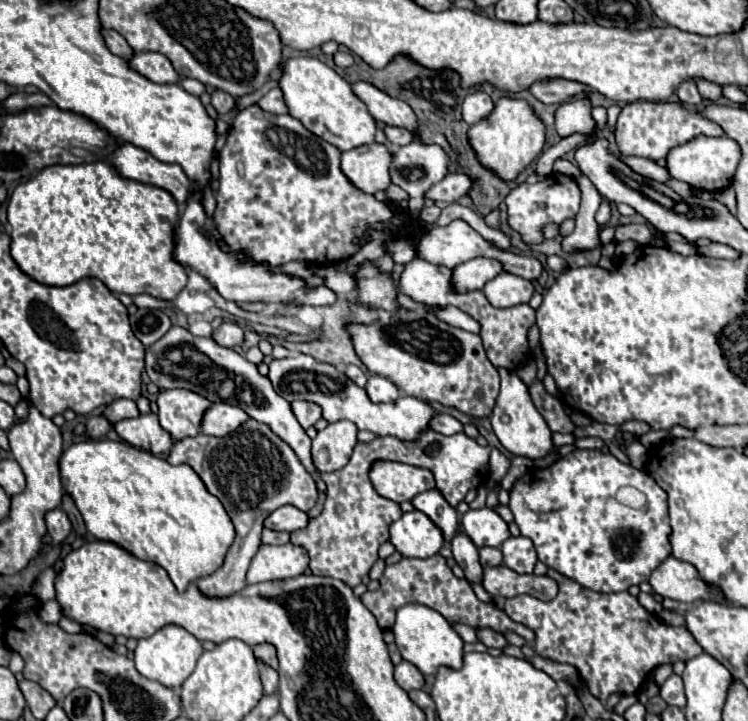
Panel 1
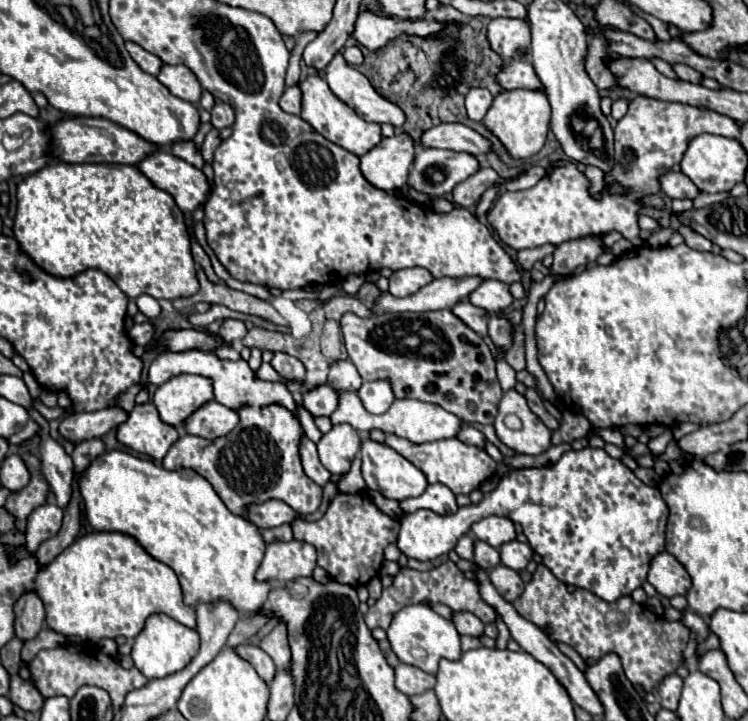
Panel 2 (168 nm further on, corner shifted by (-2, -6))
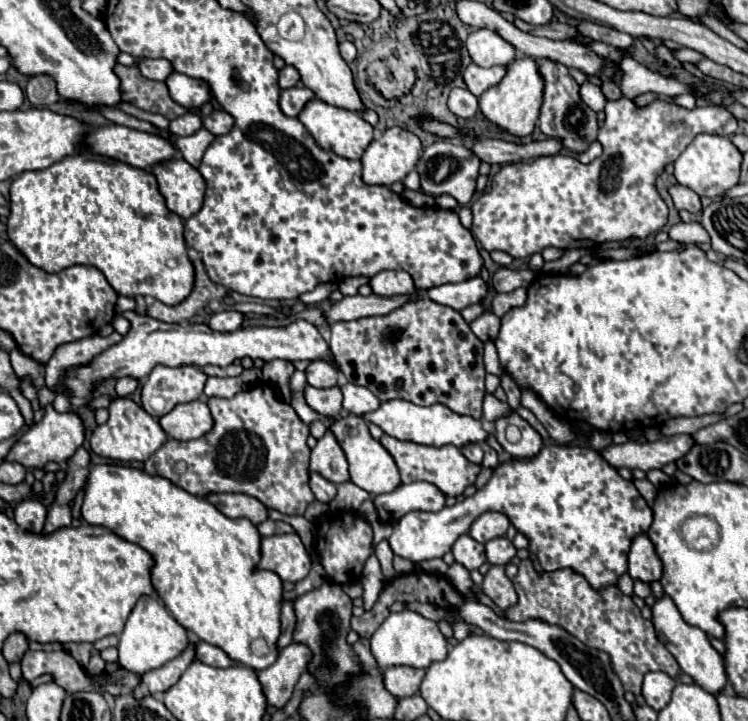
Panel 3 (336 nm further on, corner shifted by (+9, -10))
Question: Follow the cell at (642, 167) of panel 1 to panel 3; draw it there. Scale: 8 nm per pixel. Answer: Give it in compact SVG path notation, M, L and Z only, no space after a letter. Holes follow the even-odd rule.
M677 184L677 186L673 186L669 190L669 194L671 194L677 210L687 210L687 212L693 212L693 214L699 214L703 210L701 198L691 188L687 188L687 186Z

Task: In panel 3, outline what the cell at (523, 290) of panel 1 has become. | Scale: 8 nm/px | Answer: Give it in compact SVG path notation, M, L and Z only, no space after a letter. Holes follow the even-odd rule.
M475 276L457 284L441 284L441 286L433 286L427 290L427 296L443 306L455 308L455 310L463 310L469 304L477 304L487 296L487 286L485 282Z

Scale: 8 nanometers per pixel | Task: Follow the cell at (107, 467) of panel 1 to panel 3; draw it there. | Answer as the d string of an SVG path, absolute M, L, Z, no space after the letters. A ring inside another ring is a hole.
M99 464L91 468L81 514L89 524L105 526L119 538L133 542L151 554L153 588L163 606L185 630L193 632L199 640L221 648L237 664L245 664L257 672L277 660L283 580L271 570L257 568L261 558L261 536L251 520L227 518L205 498L193 496L161 476L149 476L143 470L119 464ZM259 638L269 646L265 656L253 652L253 642Z

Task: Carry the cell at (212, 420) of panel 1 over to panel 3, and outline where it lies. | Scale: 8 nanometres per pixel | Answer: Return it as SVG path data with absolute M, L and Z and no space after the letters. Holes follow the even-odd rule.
M193 400L177 404L177 408L159 418L159 424L175 440L195 440L213 428L213 418L205 402Z

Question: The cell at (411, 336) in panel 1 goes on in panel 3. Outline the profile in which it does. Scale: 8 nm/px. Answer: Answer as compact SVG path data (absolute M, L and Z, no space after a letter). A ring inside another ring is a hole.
M427 296L405 302L401 308L385 316L369 316L351 322L331 324L329 348L337 366L347 382L369 388L381 402L401 398L419 406L443 404L457 414L481 418L481 404L485 398L485 366L483 366L483 342L471 332L461 312L433 304Z

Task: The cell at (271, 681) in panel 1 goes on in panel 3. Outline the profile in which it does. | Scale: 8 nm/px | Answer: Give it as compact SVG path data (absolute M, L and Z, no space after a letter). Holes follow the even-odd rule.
M195 642L195 660L207 666L217 666L217 668L229 668L235 664L221 648L211 646L207 642Z

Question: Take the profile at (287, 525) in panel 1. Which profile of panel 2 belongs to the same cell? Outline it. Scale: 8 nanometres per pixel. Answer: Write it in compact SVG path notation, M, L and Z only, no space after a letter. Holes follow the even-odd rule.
M268 500L260 506L248 508L248 520L252 524L256 524L260 530L276 528L282 524L292 524L296 518L298 518L298 514L282 500Z

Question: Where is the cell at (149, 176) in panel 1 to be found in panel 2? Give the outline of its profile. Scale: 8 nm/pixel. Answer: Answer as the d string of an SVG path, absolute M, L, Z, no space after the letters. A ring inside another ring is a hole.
M156 150L138 162L138 170L160 190L168 192L182 212L194 212L208 194L206 176L168 150Z

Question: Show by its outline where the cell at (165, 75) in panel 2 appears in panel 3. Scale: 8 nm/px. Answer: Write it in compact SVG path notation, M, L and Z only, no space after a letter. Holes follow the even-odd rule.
M173 72L167 78L167 86L169 86L171 98L185 108L201 108L201 104L207 104L213 98L209 92L209 86L203 80L197 80L179 72Z

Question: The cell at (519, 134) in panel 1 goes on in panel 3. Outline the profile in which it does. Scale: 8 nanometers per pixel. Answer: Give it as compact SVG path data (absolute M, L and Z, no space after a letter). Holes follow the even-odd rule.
M531 56L515 58L507 66L507 74L503 76L501 84L495 84L493 88L485 90L479 96L479 108L491 122L505 128L507 132L511 132L515 136L529 136L539 120L539 110L541 110L541 102L543 102L543 88L545 88L545 82L543 82L543 76L539 74L537 60Z

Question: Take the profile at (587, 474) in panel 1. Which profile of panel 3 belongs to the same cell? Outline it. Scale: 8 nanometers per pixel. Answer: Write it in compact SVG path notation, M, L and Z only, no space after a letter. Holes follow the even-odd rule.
M545 444L537 456L529 460L507 460L493 470L491 480L477 490L473 496L457 502L455 506L445 506L439 512L409 512L405 514L395 526L389 538L393 552L401 558L411 562L423 562L431 558L441 558L445 552L451 550L451 544L461 536L467 534L471 524L487 510L503 512L509 516L511 524L529 538L529 550L533 556L539 558L543 570L559 570L559 568L573 568L575 572L583 574L587 582L599 590L607 584L617 584L619 576L627 572L627 554L631 542L637 534L647 532L653 522L653 512L647 502L641 498L633 482L623 480L613 466L609 466L599 452L581 446L559 446L559 444Z

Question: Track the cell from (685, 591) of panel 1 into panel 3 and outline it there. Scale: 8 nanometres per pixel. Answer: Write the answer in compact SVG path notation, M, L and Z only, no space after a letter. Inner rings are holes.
M637 534L633 538L633 544L627 554L627 564L629 564L627 572L633 580L643 580L643 582L661 580L663 564L655 554L655 548L647 534Z

